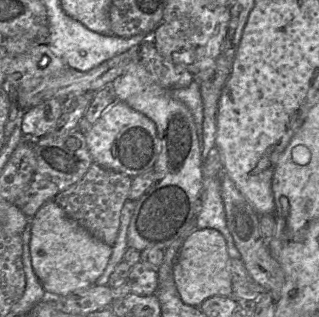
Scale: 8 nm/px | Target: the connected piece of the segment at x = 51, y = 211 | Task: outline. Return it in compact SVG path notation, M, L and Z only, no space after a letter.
M54 200L44 204L30 222L32 266L47 296L67 296L95 284L109 262L111 246L71 219Z

